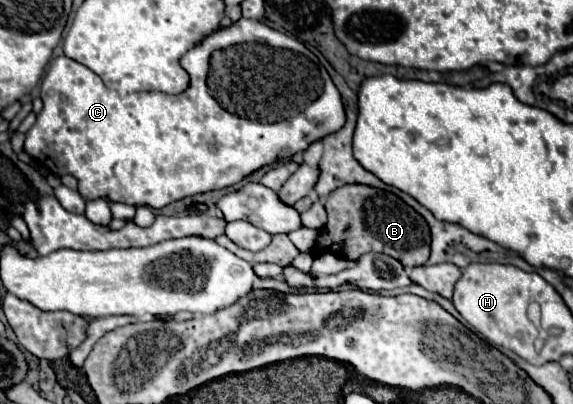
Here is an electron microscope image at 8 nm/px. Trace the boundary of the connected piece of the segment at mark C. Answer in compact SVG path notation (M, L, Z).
M240 19L236 23L232 23L230 27L222 27L216 33L212 33L204 43L200 43L198 47L190 49L184 57L182 57L182 67L190 73L190 87L180 93L180 95L166 95L166 93L130 93L130 97L120 97L116 95L116 91L108 89L102 79L98 75L94 75L88 67L76 63L74 59L68 57L58 57L50 63L50 69L42 81L42 101L44 101L44 109L36 119L36 125L32 127L32 133L26 133L26 143L24 149L26 153L30 153L40 165L46 165L54 175L62 177L64 173L70 173L78 179L78 191L84 199L106 199L106 201L120 201L120 203L128 203L128 205L148 205L154 209L160 209L172 201L196 195L196 193L204 193L204 191L216 191L216 189L224 189L230 185L236 185L238 181L242 181L246 175L254 173L256 169L270 165L282 157L292 157L294 153L300 153L304 149L308 149L308 145L312 141L318 141L334 131L338 131L344 125L344 107L340 101L340 93L334 87L330 75L326 73L324 65L318 61L318 57L308 51L308 47L304 43L300 43L294 37L288 37L280 31L270 29L268 25L260 23L260 21L252 21L252 19Z

